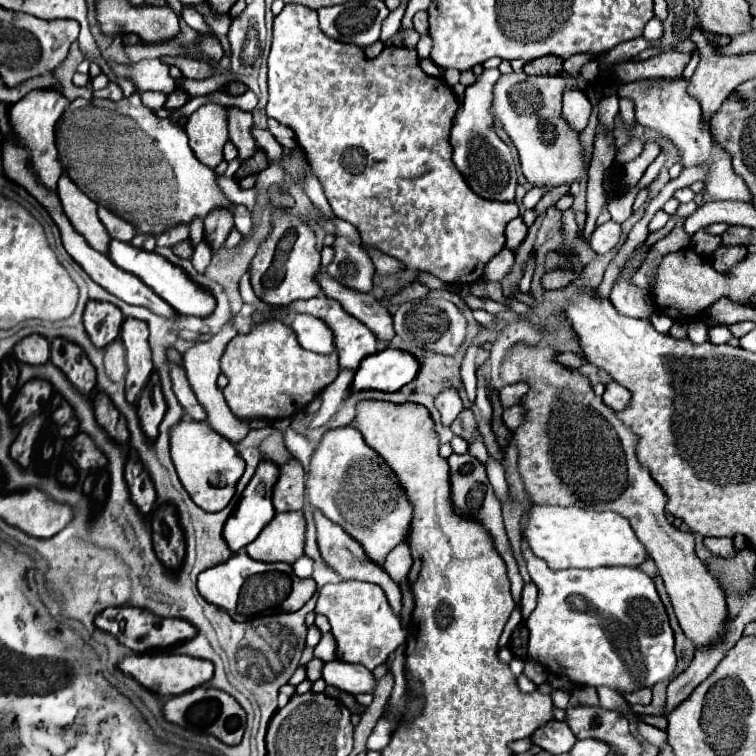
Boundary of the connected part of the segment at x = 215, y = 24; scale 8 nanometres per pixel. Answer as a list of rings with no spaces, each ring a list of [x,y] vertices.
[[[200,3],[200,5],[196,5],[196,9],[202,13],[202,17],[206,19],[206,23],[216,31],[216,35],[220,37],[224,54],[230,57],[230,44],[229,41],[226,41],[226,33],[228,33],[228,29],[230,29],[230,17],[228,17],[228,15],[216,15],[216,13],[208,7],[208,3]]]

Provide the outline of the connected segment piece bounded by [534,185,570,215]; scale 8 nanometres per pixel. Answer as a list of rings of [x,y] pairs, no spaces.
[[[558,185],[556,189],[550,189],[540,201],[538,201],[538,205],[534,207],[534,211],[536,211],[536,215],[542,215],[542,213],[546,213],[562,195],[566,195],[568,193],[568,187],[570,185]]]

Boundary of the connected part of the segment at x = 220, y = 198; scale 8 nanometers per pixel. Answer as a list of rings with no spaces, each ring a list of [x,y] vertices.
[[[162,57],[140,61],[134,67],[112,65],[118,77],[134,79],[136,93],[118,103],[108,99],[76,99],[64,111],[56,127],[60,161],[66,165],[68,177],[80,191],[134,225],[136,233],[152,237],[160,237],[176,225],[190,225],[194,219],[204,219],[214,209],[236,209],[220,191],[216,173],[202,165],[192,153],[184,129],[170,119],[158,119],[154,111],[140,101],[138,91],[176,89],[176,81],[170,77],[168,69]]]

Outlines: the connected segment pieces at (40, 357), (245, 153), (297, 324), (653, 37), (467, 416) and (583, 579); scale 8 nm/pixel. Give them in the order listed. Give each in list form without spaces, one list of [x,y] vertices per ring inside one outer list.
[[[30,335],[14,347],[14,355],[18,361],[28,365],[44,365],[50,361],[50,345],[40,335]]]
[[[230,107],[228,109],[228,127],[230,127],[230,141],[238,149],[238,159],[246,161],[256,153],[256,141],[252,141],[250,127],[252,127],[252,113],[240,111]]]
[[[300,313],[300,315],[294,315],[296,321],[290,323],[290,327],[294,329],[296,337],[298,337],[298,343],[308,349],[308,351],[314,351],[314,353],[332,353],[332,331],[316,317],[312,315],[306,315],[306,313]]]
[[[652,17],[646,27],[644,27],[644,37],[650,41],[650,43],[656,43],[660,41],[662,37],[662,21],[658,17]]]
[[[464,409],[464,413],[460,413],[460,417],[452,423],[450,427],[454,431],[454,435],[462,437],[468,441],[468,445],[474,441],[476,437],[476,431],[478,431],[478,425],[476,425],[476,419],[474,419],[474,413],[470,409]]]
[[[524,553],[528,561],[528,573],[538,587],[538,605],[528,617],[530,631],[528,653],[534,661],[546,665],[546,669],[568,675],[578,685],[608,685],[616,691],[636,691],[640,687],[652,687],[658,681],[670,679],[676,667],[674,633],[668,623],[666,609],[656,593],[654,581],[636,569],[628,567],[600,567],[600,569],[562,569],[552,571],[544,561]]]

